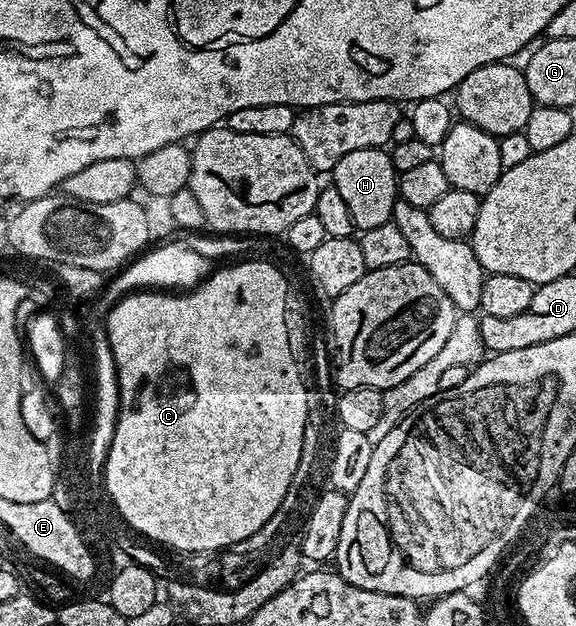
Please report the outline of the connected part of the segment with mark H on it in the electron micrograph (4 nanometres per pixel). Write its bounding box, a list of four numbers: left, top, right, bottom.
[330,149,398,232]

